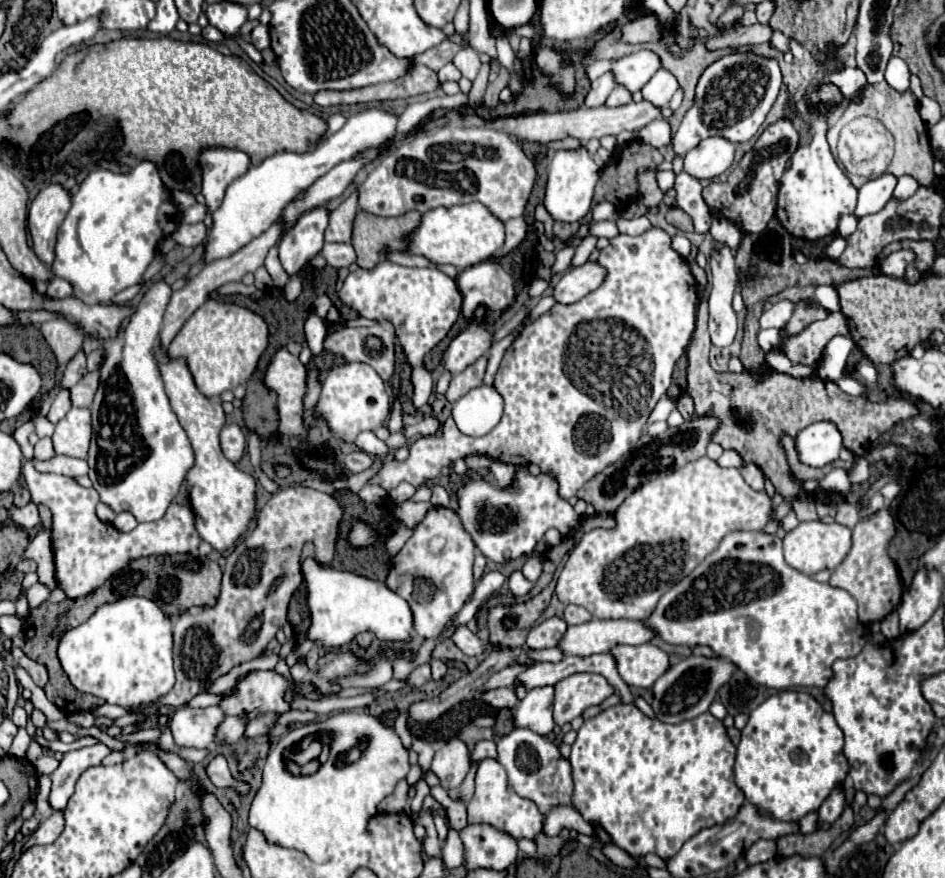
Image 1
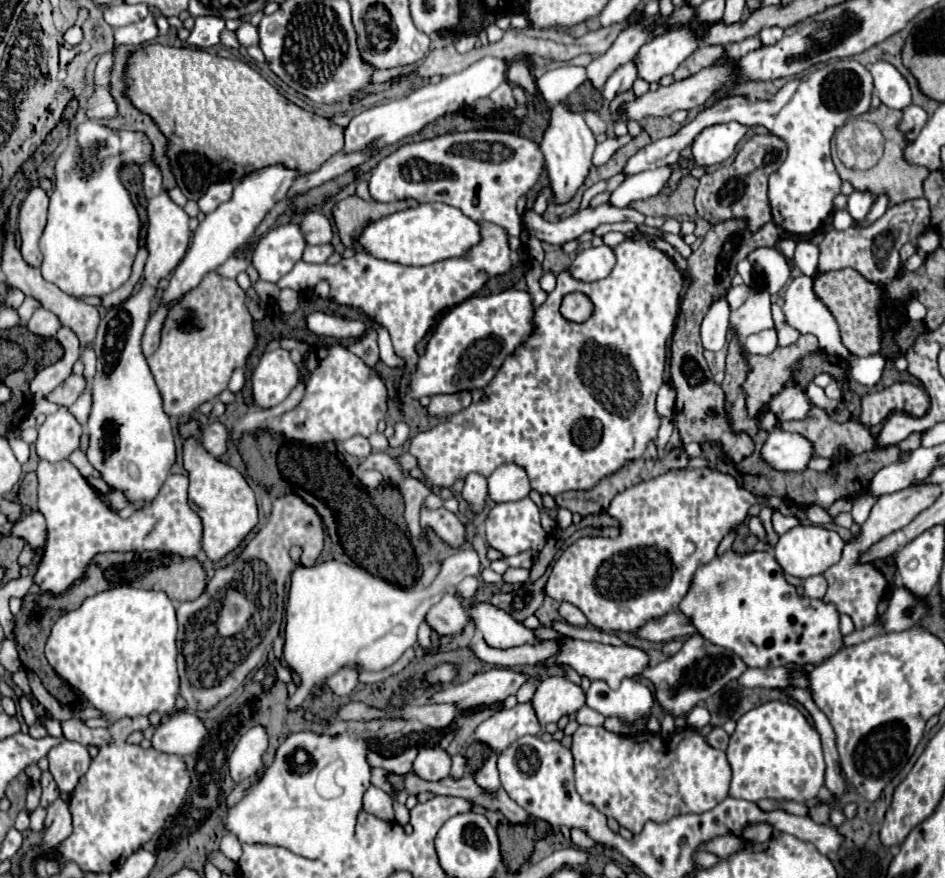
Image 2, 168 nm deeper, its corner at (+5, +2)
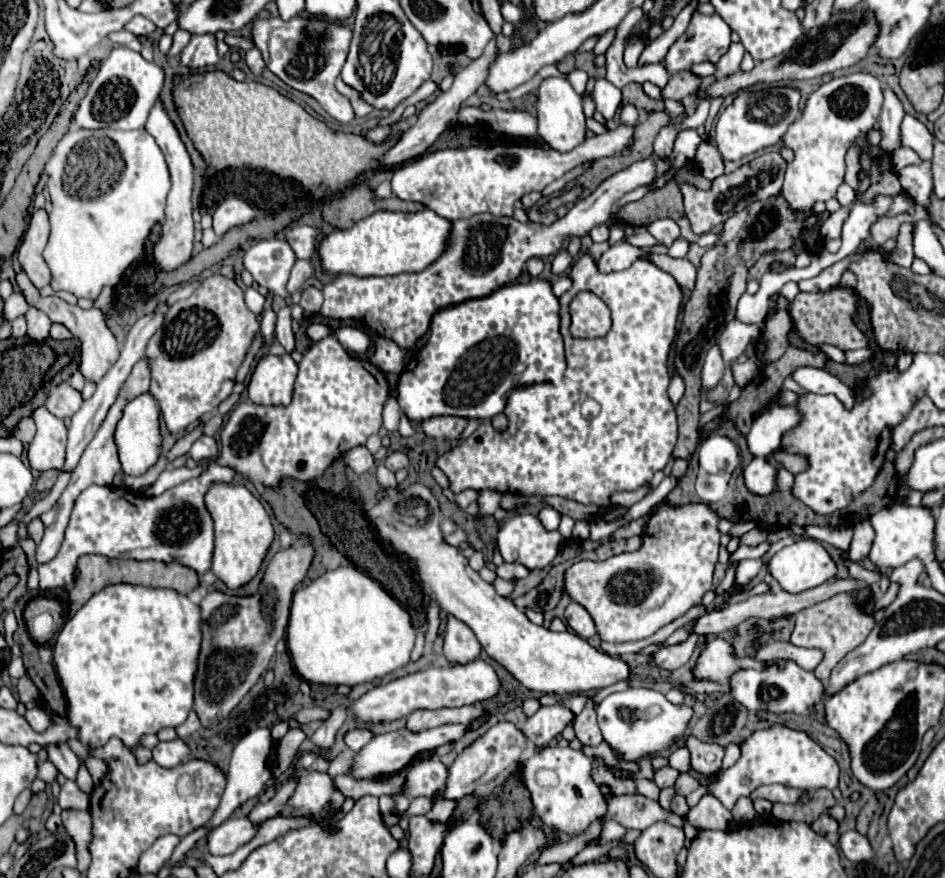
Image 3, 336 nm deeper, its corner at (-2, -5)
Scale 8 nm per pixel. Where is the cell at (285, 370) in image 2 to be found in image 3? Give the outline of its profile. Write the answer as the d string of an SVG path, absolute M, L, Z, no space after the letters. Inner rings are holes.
M265 354L257 360L257 366L247 384L247 394L255 404L289 404L295 376L297 364L289 354Z

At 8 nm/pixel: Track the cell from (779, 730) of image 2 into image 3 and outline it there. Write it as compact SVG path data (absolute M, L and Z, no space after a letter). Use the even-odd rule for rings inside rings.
M781 724L767 730L757 730L741 746L741 758L723 772L719 782L709 782L687 794L687 804L693 808L705 794L713 794L721 804L731 810L737 798L749 796L757 786L763 784L783 784L789 788L837 788L841 768L833 756L829 756L819 744L815 744L805 732L789 730Z

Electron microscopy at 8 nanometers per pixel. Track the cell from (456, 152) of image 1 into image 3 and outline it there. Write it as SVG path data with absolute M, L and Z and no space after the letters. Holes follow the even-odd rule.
M621 122L611 132L587 138L583 144L579 144L579 148L573 148L571 152L555 152L553 148L543 150L539 146L471 146L457 150L437 150L397 168L391 178L391 186L395 196L421 202L435 214L449 220L469 218L481 212L491 212L495 216L513 216L513 206L517 200L521 200L521 196L533 190L541 192L547 184L563 178L569 170L583 162L619 154L631 142L633 132L635 126Z

